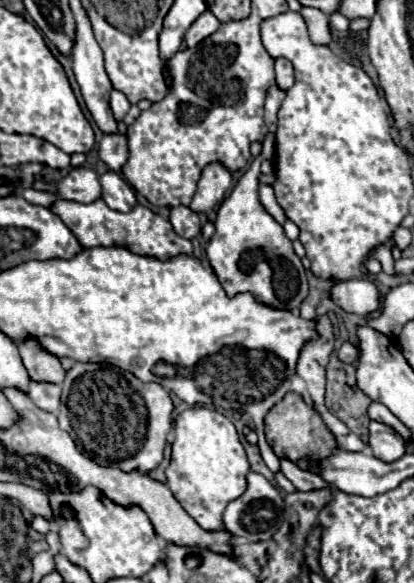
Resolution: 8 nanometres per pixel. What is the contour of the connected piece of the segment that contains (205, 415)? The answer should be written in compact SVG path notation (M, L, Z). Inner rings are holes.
M191 407L177 417L171 463L165 471L167 487L205 531L223 529L223 509L245 493L249 469L237 429L225 415L207 407Z

